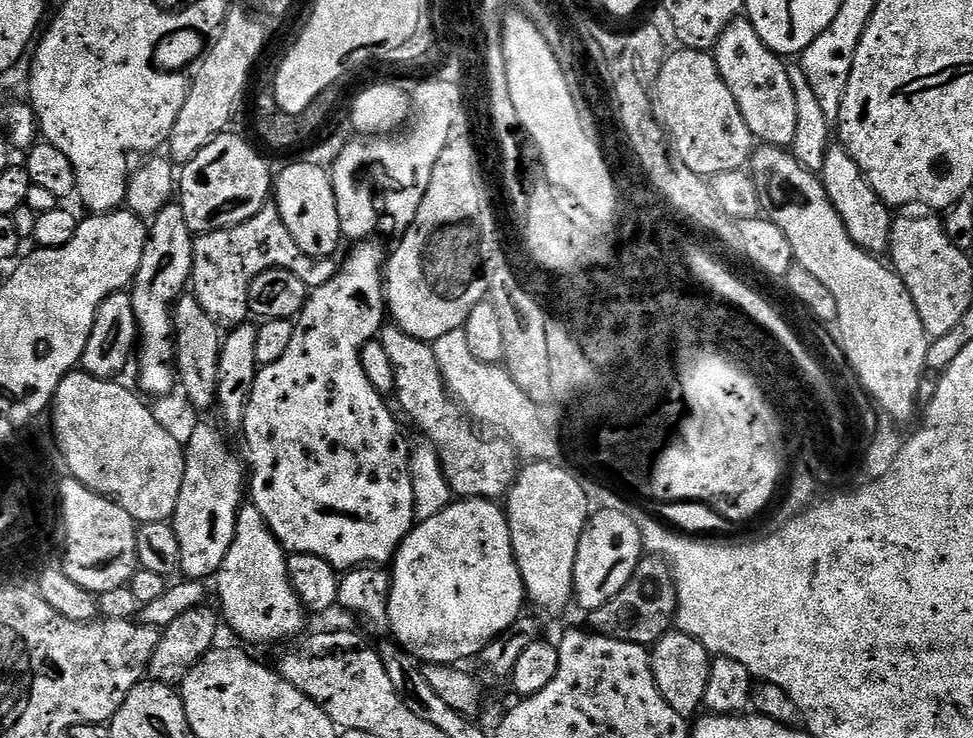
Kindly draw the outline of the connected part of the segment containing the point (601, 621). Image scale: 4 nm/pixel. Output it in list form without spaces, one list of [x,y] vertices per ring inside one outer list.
[[[648,554],[641,559],[638,570],[630,582],[606,606],[587,613],[591,631],[600,636],[613,636],[622,642],[634,642],[645,646],[655,645],[673,627],[676,619],[676,579],[672,577],[669,561]]]

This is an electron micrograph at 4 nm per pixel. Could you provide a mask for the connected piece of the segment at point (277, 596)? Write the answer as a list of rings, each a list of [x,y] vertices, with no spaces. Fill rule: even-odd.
[[[251,502],[240,509],[236,537],[220,567],[219,580],[219,607],[223,619],[227,627],[229,624],[242,639],[252,644],[276,644],[279,640],[291,641],[305,631],[306,608],[300,601],[299,593],[292,588],[292,579],[288,576],[288,556]]]

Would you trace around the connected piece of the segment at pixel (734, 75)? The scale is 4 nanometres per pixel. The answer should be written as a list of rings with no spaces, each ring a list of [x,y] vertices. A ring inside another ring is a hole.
[[[746,18],[731,20],[720,39],[716,41],[714,59],[722,74],[722,82],[730,86],[746,126],[761,145],[788,148],[797,143],[798,102],[794,98],[794,86],[790,82],[788,64],[775,52],[771,52],[758,38],[758,30]]]

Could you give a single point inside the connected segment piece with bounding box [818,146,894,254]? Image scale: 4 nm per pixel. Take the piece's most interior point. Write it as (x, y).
(864, 213)

